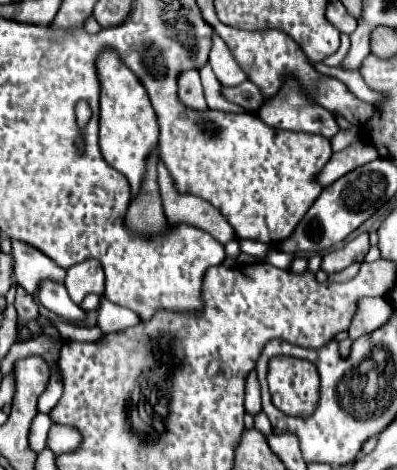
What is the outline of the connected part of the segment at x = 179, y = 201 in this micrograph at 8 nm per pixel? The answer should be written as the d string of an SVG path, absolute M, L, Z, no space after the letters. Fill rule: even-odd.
M161 161L158 162L157 172L163 211L169 225L191 225L203 229L223 245L234 238L233 228L225 217L205 199L181 193Z

